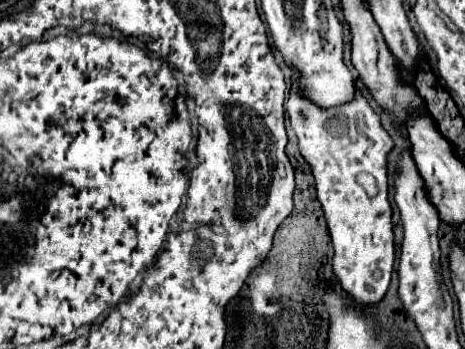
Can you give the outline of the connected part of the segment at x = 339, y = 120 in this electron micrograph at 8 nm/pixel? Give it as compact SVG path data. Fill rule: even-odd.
M296 71L292 81L286 107L290 125L298 137L300 153L316 177L318 201L322 203L334 245L334 275L354 301L362 305L378 303L388 291L396 257L392 207L388 203L388 155L394 149L394 141L380 125L380 117L372 111L360 91L356 93L356 99L346 105L320 109L298 95ZM362 173L374 177L374 195L366 193L366 189L358 183L356 177Z

